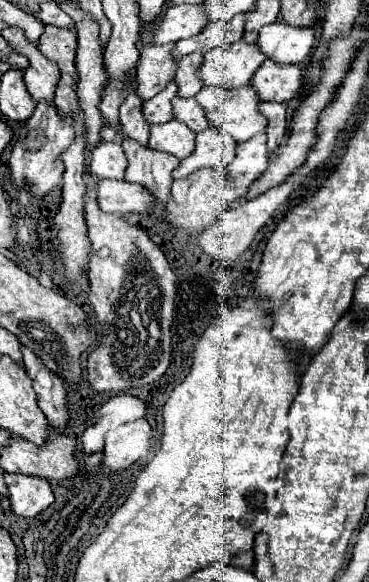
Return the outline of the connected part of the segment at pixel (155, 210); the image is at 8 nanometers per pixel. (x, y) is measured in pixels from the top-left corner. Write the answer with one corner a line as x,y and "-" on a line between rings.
121,137
123,151
127,155
127,169
125,169
125,181
127,183
139,183
153,195
153,205
149,211
149,217
159,219
171,201
171,173
179,165
179,161
171,155
161,155
159,151
149,151
149,147
141,147
139,143
133,143
125,137

